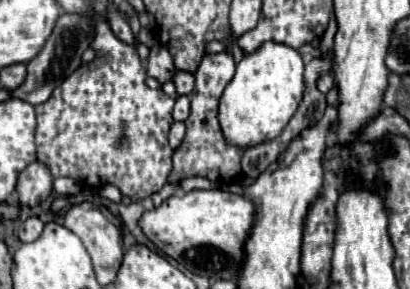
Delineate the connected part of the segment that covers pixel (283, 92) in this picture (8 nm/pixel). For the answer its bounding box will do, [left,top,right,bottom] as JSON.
[219,41,305,147]

